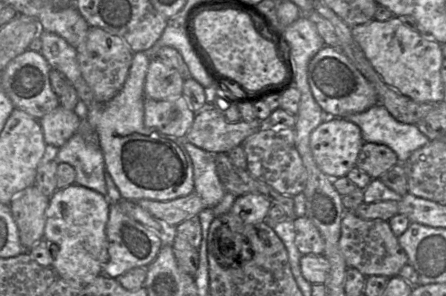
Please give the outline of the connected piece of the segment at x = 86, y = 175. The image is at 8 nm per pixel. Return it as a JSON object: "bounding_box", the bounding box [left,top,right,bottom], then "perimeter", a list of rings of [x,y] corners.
{"bounding_box":[51,133,107,197],"perimeter":[[[75,133],[62,147],[51,155],[58,163],[71,165],[76,172],[75,184],[92,189],[107,197],[105,162],[98,143],[86,141]]]}

